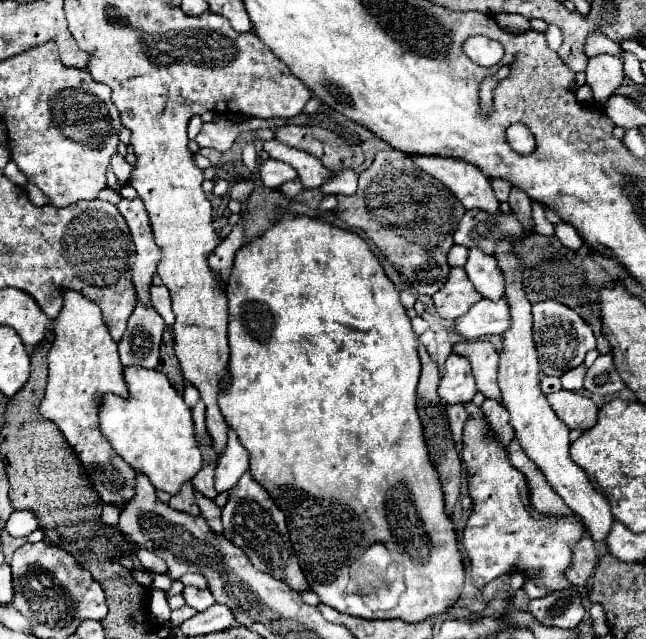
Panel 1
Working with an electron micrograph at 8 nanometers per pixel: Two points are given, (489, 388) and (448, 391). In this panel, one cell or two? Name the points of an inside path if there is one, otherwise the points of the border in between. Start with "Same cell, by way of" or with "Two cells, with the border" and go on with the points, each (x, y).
Two cells, with the border (453, 353), (463, 355), (464, 358), (467, 358), (470, 361), (472, 374), (475, 378), (476, 388), (478, 389), (478, 392)

